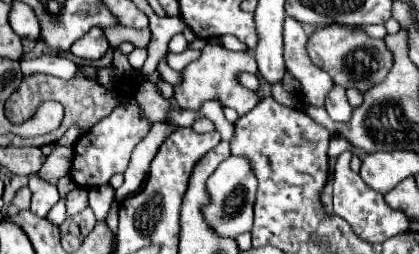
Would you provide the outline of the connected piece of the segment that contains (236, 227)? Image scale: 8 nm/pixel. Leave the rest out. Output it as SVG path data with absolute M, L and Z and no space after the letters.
M228 156L208 178L208 192L212 196L208 208L206 208L206 220L212 224L212 228L222 236L238 236L240 232L246 232L252 228L254 218L254 200L256 200L258 180L250 166L250 160L246 156Z

